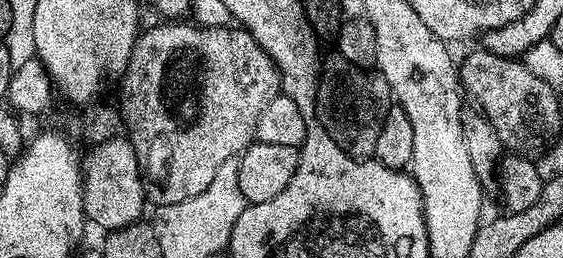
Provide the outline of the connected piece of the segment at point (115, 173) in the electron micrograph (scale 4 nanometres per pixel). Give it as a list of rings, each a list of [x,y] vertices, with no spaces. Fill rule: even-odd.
[[[109,138],[95,143],[87,156],[80,160],[82,170],[82,211],[85,219],[98,228],[113,230],[137,224],[143,219],[142,211],[148,208],[146,186],[136,158],[136,150],[129,139]]]

